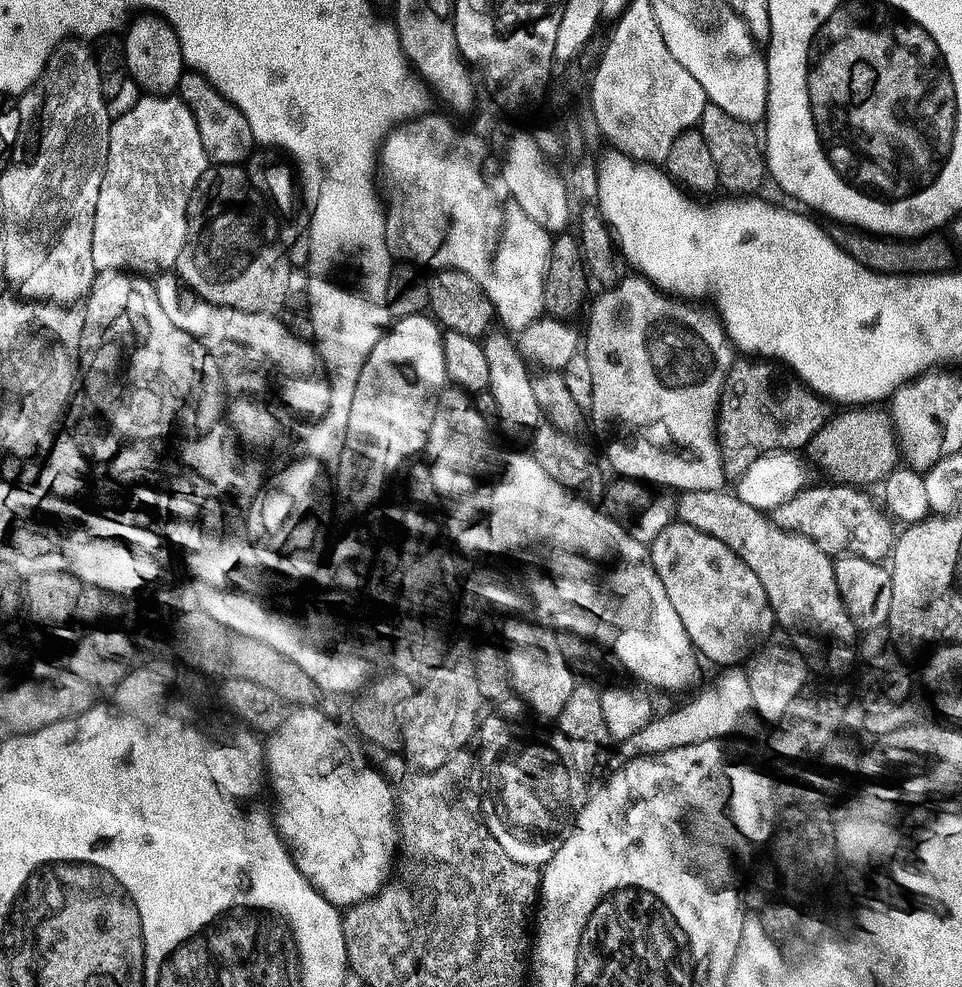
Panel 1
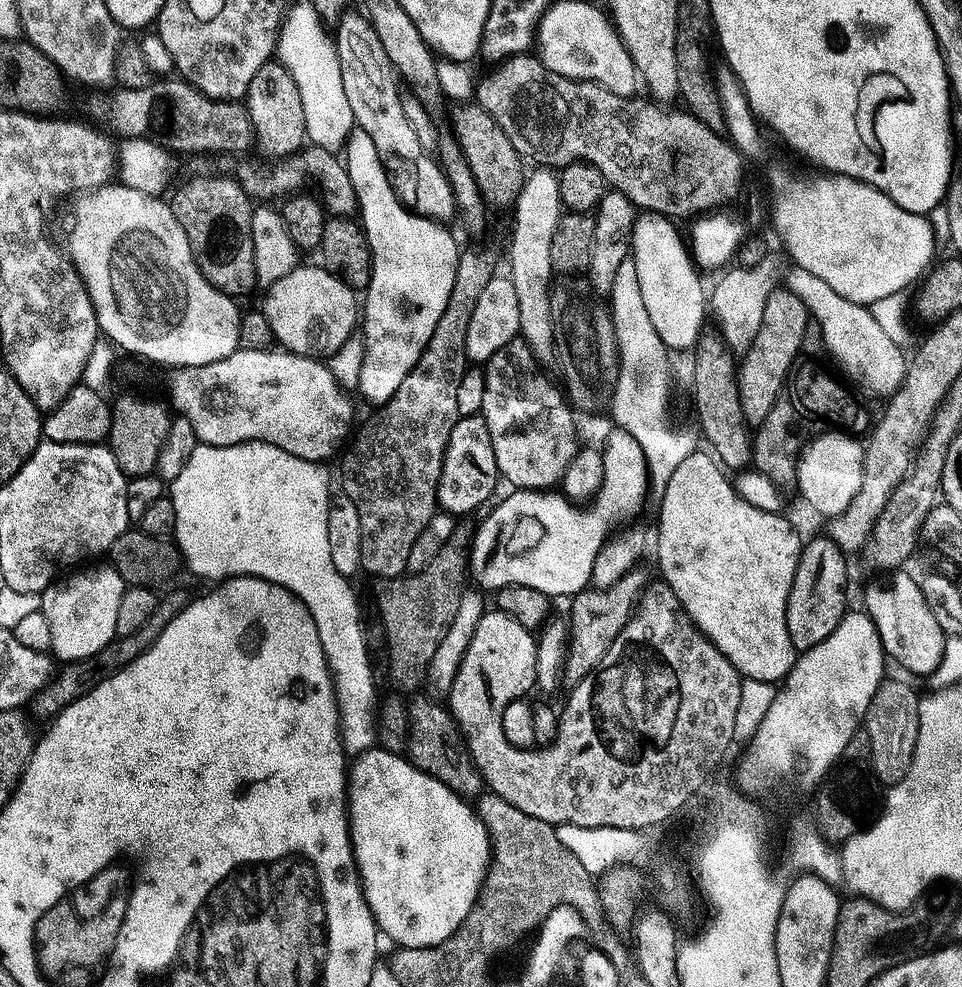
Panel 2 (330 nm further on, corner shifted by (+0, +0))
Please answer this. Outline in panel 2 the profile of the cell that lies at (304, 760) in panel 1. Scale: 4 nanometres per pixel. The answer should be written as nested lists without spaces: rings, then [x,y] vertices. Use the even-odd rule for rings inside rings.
[[[383,750],[367,752],[351,765],[348,802],[352,849],[377,929],[400,948],[433,948],[446,942],[476,909],[492,866],[492,839],[477,809],[418,770],[411,759]]]

